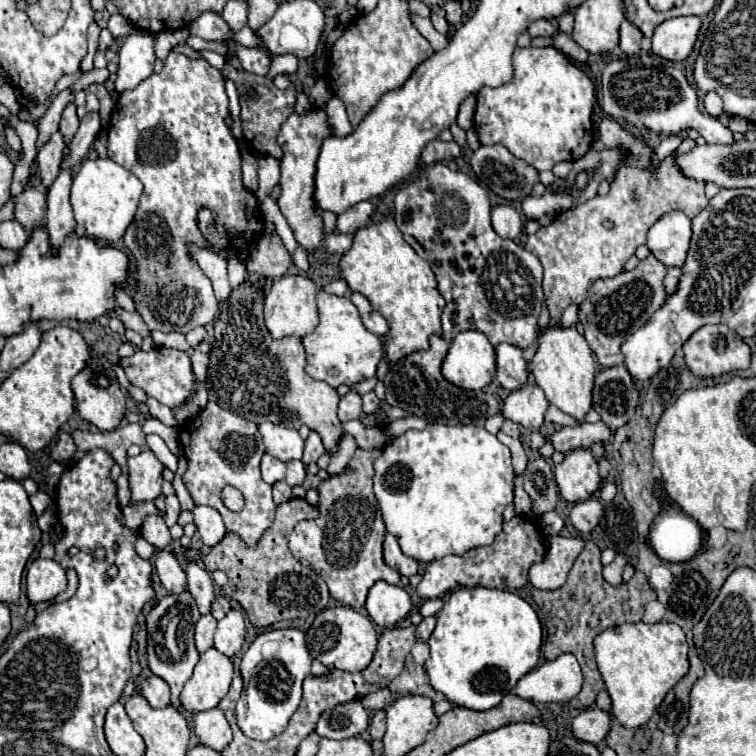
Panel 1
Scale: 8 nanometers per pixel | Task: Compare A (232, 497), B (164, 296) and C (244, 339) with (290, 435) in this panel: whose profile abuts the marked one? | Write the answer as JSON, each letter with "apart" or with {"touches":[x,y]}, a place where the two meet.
{"A":"apart","B":"apart","C":{"touches":[279,424]}}

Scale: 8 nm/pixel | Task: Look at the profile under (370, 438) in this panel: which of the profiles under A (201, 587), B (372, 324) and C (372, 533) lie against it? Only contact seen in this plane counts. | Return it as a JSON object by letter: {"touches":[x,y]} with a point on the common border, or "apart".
{"A":"apart","B":"apart","C":{"touches":[370,450]}}

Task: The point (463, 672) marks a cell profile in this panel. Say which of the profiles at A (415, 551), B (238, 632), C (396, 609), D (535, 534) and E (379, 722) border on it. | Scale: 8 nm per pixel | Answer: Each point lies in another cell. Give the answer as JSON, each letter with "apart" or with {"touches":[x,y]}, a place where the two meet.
{"A":"apart","B":"apart","C":"apart","D":{"touches":[481,586]},"E":"apart"}

